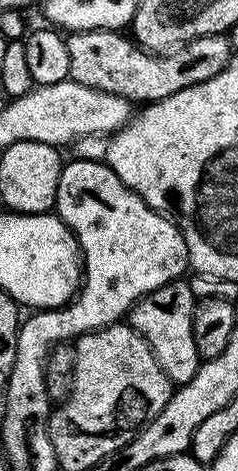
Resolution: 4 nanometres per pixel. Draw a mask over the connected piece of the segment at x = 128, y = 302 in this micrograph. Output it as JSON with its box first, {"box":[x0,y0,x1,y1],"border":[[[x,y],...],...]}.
{"box":[41,158,189,341],"border":[[[72,158],[63,163],[63,171],[59,175],[57,181],[57,197],[53,208],[54,214],[58,215],[59,219],[67,228],[75,234],[75,239],[79,242],[81,252],[81,286],[74,299],[65,307],[58,309],[47,309],[42,312],[43,327],[41,334],[49,337],[53,341],[71,341],[80,335],[85,335],[89,331],[99,331],[103,327],[109,327],[120,322],[119,319],[128,314],[131,308],[139,302],[140,299],[146,297],[149,293],[153,293],[157,289],[161,289],[161,285],[166,283],[176,282],[180,278],[179,275],[184,270],[188,270],[189,264],[187,261],[187,246],[185,245],[185,237],[179,232],[178,225],[173,222],[168,216],[160,215],[158,211],[154,211],[146,201],[142,199],[135,191],[131,191],[125,181],[121,181],[121,177],[117,177],[117,173],[113,173],[113,169],[109,169],[109,165],[98,163],[97,161],[85,161],[84,159]]]}

